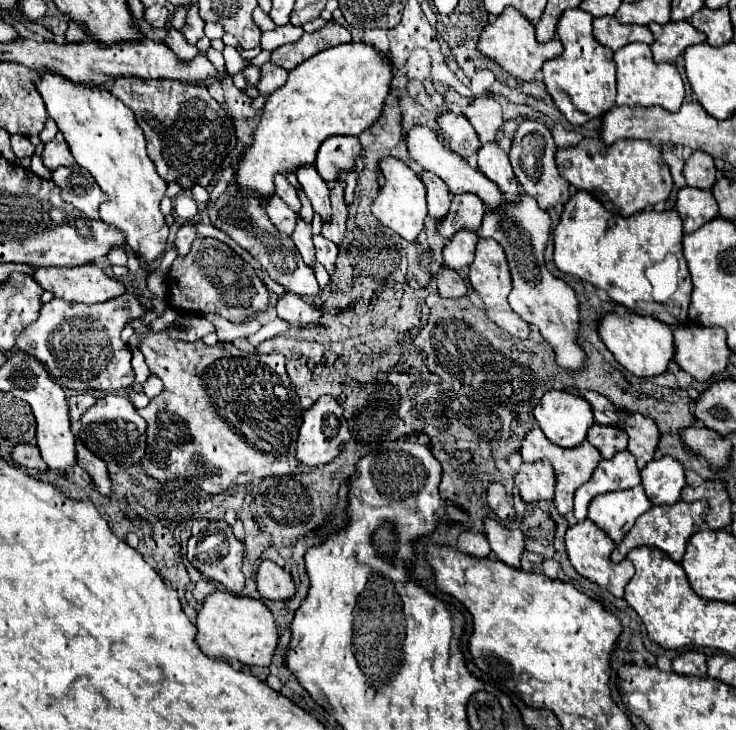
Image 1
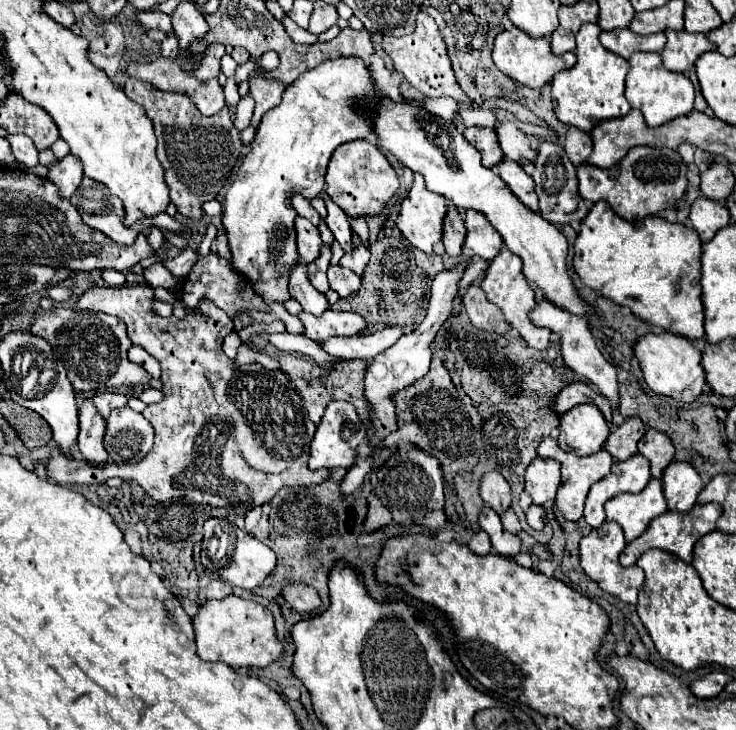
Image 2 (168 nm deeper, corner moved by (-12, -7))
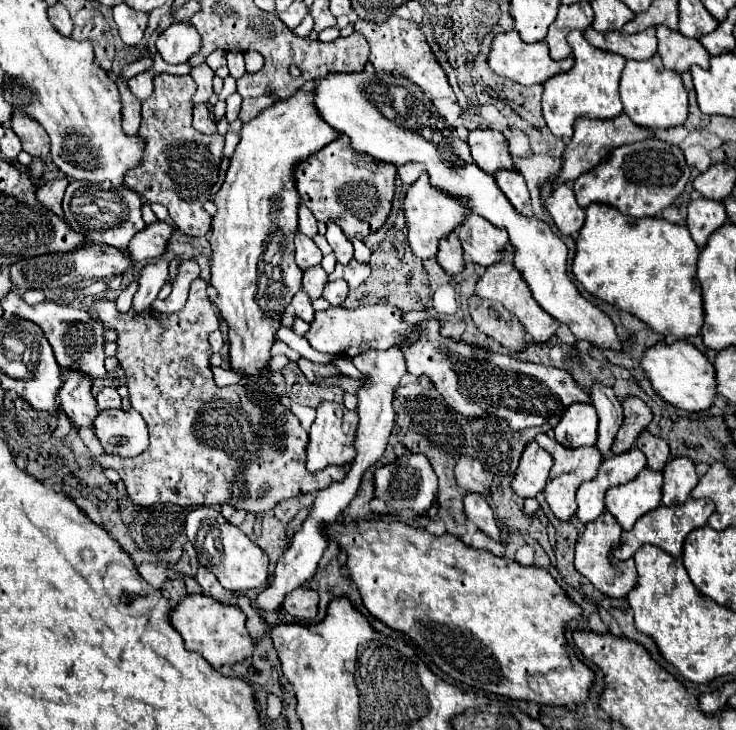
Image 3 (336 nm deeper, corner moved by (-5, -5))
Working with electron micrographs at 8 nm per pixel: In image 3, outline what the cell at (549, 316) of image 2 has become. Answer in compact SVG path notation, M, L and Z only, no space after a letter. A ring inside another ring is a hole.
M597 387L597 391L593 391L591 395L593 399L593 407L599 413L599 435L597 435L597 449L601 453L603 459L611 457L611 445L615 441L617 429L623 423L623 411L621 411L621 403L617 401L613 389L609 387Z

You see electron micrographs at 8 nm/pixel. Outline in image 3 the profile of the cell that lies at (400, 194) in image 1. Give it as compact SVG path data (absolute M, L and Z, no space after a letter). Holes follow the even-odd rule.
M423 173L407 191L405 197L405 217L407 217L407 225L409 225L409 247L413 251L415 257L419 259L429 259L437 253L439 247L439 239L447 237L451 231L455 231L467 217L469 209L467 209L467 201L465 199L457 199L437 187L431 185L429 175Z

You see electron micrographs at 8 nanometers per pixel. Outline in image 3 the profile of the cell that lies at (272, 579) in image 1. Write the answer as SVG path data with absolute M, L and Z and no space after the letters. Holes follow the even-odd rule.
M295 589L291 591L287 597L285 597L285 603L283 603L283 609L297 617L297 619L315 619L317 615L317 603L319 603L319 595L317 591L313 589Z

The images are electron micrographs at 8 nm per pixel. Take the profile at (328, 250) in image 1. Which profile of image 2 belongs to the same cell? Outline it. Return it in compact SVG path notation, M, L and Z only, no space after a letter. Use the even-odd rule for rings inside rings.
M340 265L328 267L328 281L330 281L330 287L338 291L340 297L348 297L350 293L358 291L358 287L360 287L360 277Z

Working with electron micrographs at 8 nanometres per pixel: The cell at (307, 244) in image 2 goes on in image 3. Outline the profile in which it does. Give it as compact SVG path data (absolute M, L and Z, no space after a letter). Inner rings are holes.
M297 233L295 237L295 263L299 265L299 269L309 269L309 267L315 267L319 265L323 259L321 251L317 249L317 245L305 237L303 233Z

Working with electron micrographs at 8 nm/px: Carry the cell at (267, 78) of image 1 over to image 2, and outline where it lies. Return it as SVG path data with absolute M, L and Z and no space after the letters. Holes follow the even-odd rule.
M256 77L250 81L250 93L254 95L256 99L256 109L254 109L254 117L252 117L252 125L256 127L260 123L260 117L276 107L282 99L282 93L284 93L284 85L282 81L276 81L276 79L262 79L262 77Z

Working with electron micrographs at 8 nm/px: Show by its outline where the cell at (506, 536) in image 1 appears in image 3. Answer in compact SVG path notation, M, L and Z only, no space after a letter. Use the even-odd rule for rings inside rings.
M465 493L463 497L463 505L465 505L465 515L481 529L485 531L489 537L499 541L499 527L495 523L495 513L489 507L489 503L485 501L483 495L479 493Z

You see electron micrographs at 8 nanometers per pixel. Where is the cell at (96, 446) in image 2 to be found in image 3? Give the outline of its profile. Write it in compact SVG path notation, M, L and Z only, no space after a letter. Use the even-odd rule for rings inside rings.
M65 369L63 371L63 383L59 389L59 403L75 423L75 427L91 427L93 419L97 417L97 405L91 395L91 383L93 379L81 371Z

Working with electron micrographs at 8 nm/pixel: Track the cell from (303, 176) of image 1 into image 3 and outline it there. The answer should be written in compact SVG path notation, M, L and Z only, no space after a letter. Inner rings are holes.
M335 223L327 225L327 235L325 237L327 237L327 241L329 241L329 245L331 245L331 249L333 249L335 257L337 257L337 263L347 265L351 261L351 257L353 257L353 245L351 245L351 241L345 239L343 231Z

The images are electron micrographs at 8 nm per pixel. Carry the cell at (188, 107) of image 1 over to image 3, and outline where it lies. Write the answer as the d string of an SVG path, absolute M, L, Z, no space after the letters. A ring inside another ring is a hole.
M155 75L155 91L141 107L139 137L145 143L143 157L137 167L125 173L125 185L145 197L149 203L161 203L167 207L171 221L179 231L191 237L207 235L211 229L211 215L205 213L203 203L209 199L213 185L217 183L223 137L201 135L191 125L191 97L195 95L195 81L191 75Z

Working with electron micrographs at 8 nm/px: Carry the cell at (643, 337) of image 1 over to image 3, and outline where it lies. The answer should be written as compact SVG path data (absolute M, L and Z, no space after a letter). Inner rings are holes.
M675 341L671 345L669 343L653 345L643 359L643 369L645 369L645 375L649 377L655 393L659 393L667 403L671 403L683 411L689 411L689 413L701 413L713 405L713 397L717 395L715 367L691 343Z

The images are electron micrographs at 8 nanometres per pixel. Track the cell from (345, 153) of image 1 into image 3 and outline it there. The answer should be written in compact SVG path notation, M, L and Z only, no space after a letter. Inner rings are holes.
M339 135L321 151L297 163L293 175L301 203L315 215L317 221L323 223L333 221L335 225L339 225L347 239L353 237L363 239L375 233L377 229L383 227L391 213L397 167L353 151L345 135Z

